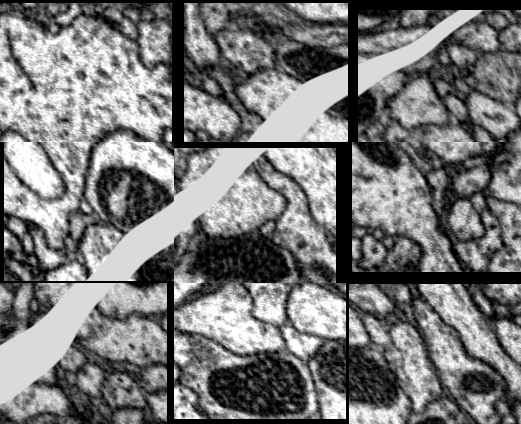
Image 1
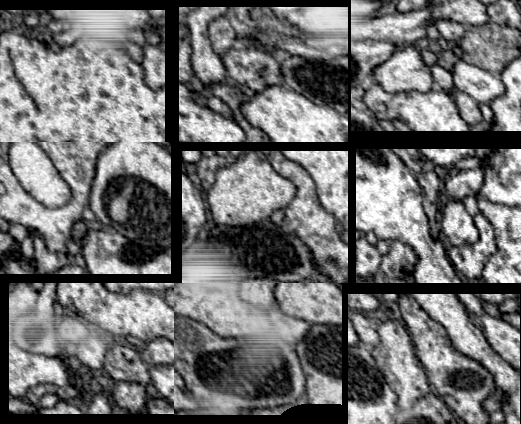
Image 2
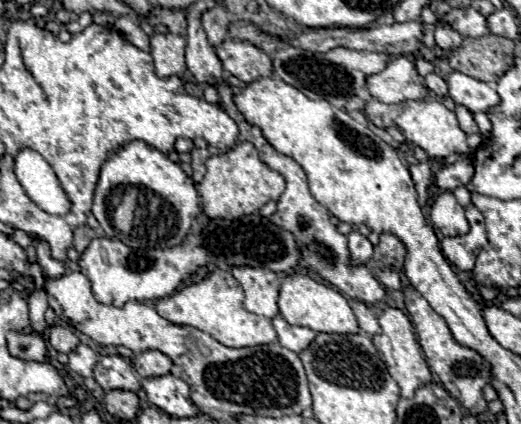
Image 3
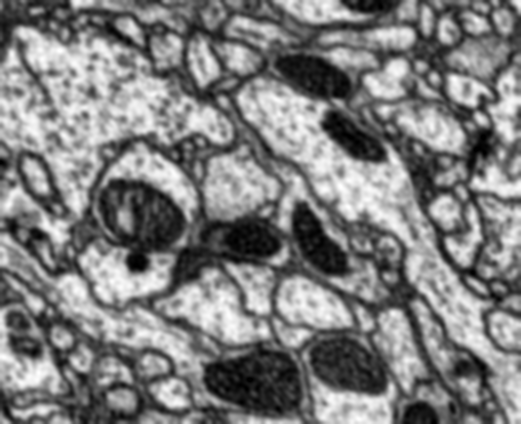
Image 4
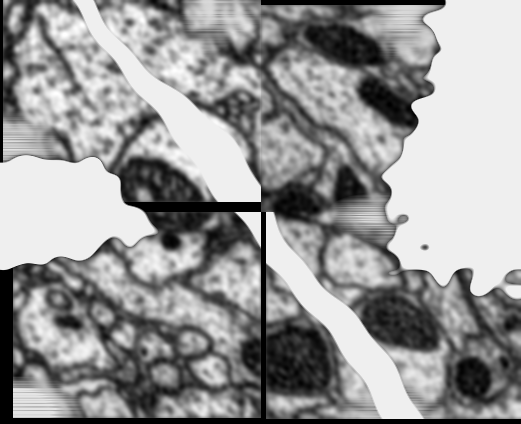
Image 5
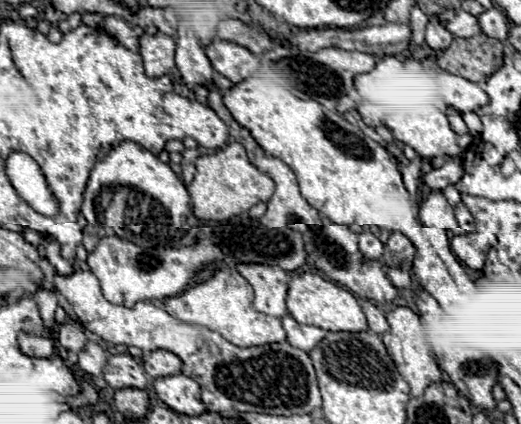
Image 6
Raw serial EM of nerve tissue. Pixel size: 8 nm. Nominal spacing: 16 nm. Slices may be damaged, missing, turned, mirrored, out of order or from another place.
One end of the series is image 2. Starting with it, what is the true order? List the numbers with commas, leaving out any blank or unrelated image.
2, 1, 3, 6, 4, 5

